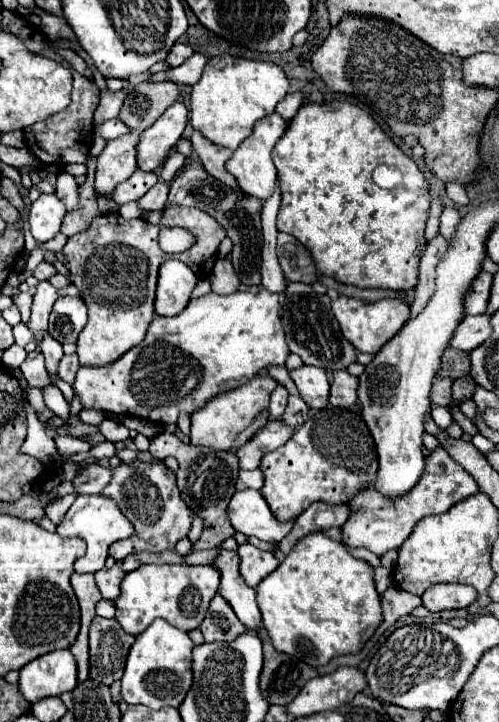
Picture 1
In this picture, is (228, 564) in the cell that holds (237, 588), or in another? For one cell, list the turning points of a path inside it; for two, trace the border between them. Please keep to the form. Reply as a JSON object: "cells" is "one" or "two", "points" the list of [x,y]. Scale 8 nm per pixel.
{"cells":"one","points":[[228,577]]}

